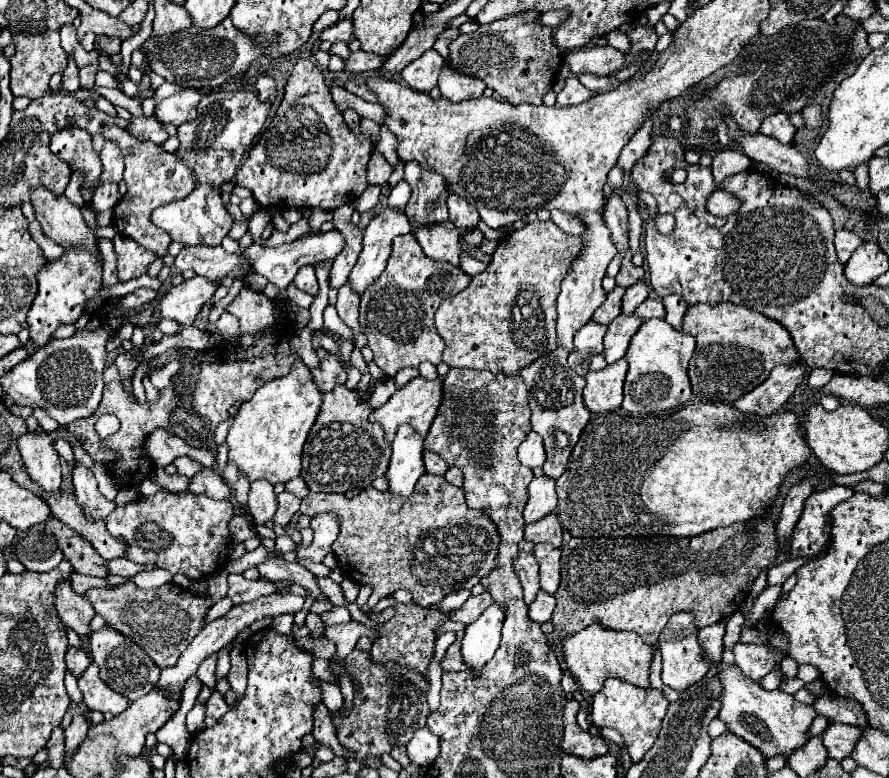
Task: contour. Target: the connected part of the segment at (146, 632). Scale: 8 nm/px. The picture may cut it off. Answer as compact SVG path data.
M220 569L220 573L208 579L208 595L210 595L208 599L194 595L188 589L182 591L174 583L146 591L136 587L132 581L126 581L114 587L94 587L94 589L88 589L84 595L92 601L92 607L96 609L96 613L106 619L108 627L136 641L152 657L152 661L160 669L164 669L164 667L176 665L180 653L192 643L196 633L204 627L204 617L210 605L214 605L226 595L228 591L226 577L228 577L228 571Z

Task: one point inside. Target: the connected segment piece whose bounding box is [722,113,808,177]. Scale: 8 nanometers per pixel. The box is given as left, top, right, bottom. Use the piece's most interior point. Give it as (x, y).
(760, 148)

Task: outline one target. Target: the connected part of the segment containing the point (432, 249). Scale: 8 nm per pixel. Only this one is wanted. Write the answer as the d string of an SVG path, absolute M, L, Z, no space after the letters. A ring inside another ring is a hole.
M444 221L444 225L424 225L424 229L416 229L414 235L428 257L458 265L460 231L456 225L450 221Z

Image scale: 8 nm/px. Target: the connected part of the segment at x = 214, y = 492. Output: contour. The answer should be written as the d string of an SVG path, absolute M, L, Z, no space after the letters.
M202 467L194 477L190 477L188 491L192 493L204 493L212 499L228 499L230 497L230 487L222 481L222 477L208 467Z

